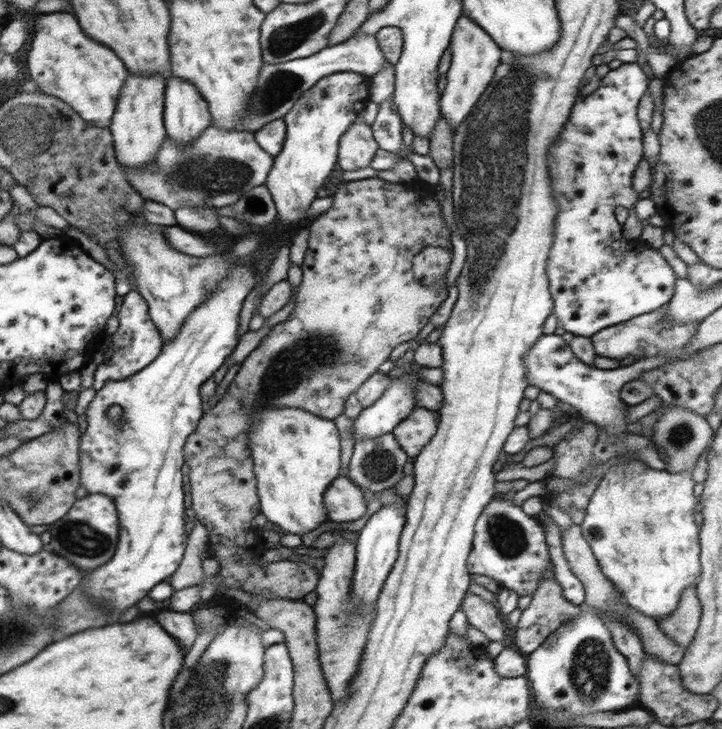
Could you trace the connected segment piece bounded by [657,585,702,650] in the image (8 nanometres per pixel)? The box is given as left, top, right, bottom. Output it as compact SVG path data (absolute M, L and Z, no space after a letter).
M696 585L690 586L682 592L678 608L670 616L657 621L658 627L664 631L664 634L674 639L681 648L687 650L694 641L701 614L702 608L700 600L696 596Z

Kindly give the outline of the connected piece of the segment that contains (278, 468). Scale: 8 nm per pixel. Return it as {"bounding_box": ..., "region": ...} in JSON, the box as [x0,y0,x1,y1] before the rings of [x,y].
{"bounding_box":[248,408,341,534],"region":[[[258,408],[252,414],[252,424],[248,432],[250,457],[254,463],[254,476],[258,504],[267,520],[281,528],[283,534],[303,534],[312,532],[329,518],[324,507],[324,492],[333,480],[340,477],[341,438],[334,421],[310,414],[300,408]]]}

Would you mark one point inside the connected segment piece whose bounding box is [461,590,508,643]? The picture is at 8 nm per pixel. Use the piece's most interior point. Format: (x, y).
(483, 615)

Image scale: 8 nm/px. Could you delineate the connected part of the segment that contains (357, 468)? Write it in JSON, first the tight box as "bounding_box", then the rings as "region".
{"bounding_box":[348,433,410,493],"region":[[[393,433],[365,438],[353,447],[348,476],[359,487],[380,493],[404,477],[403,468],[410,461]]]}

